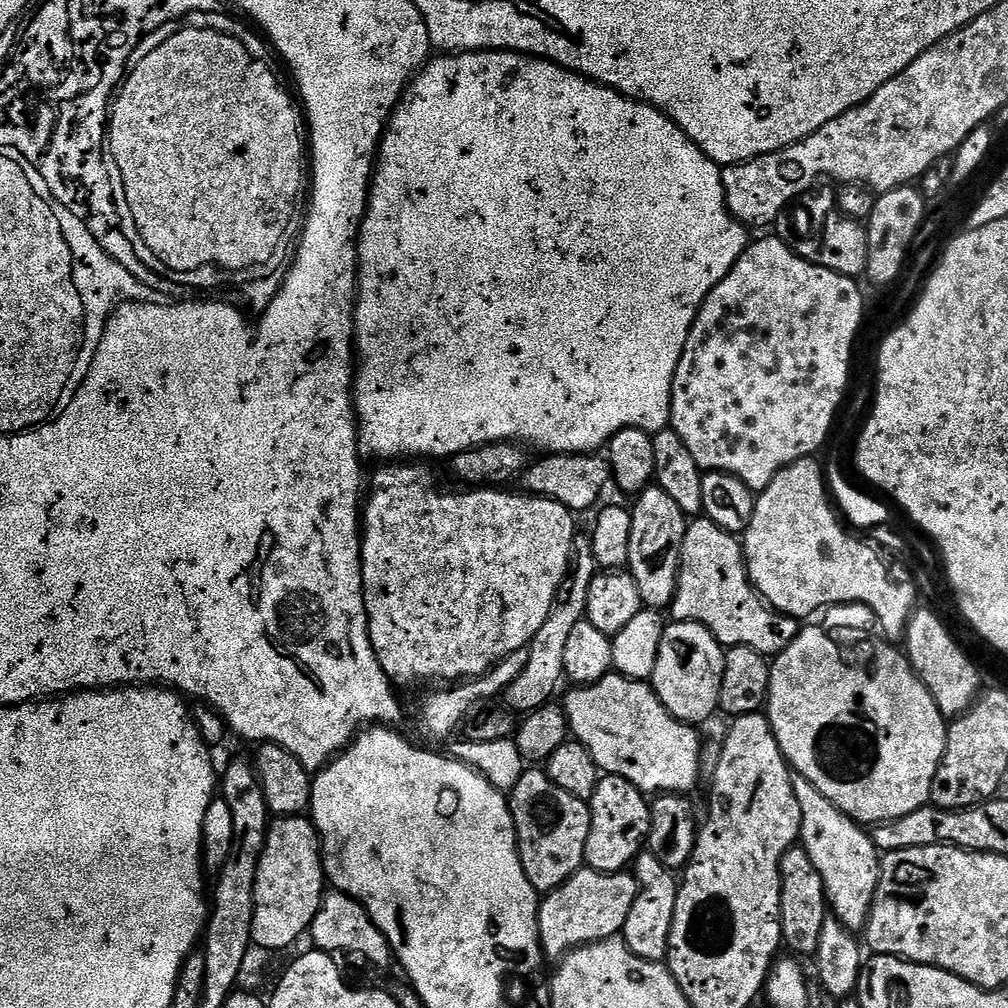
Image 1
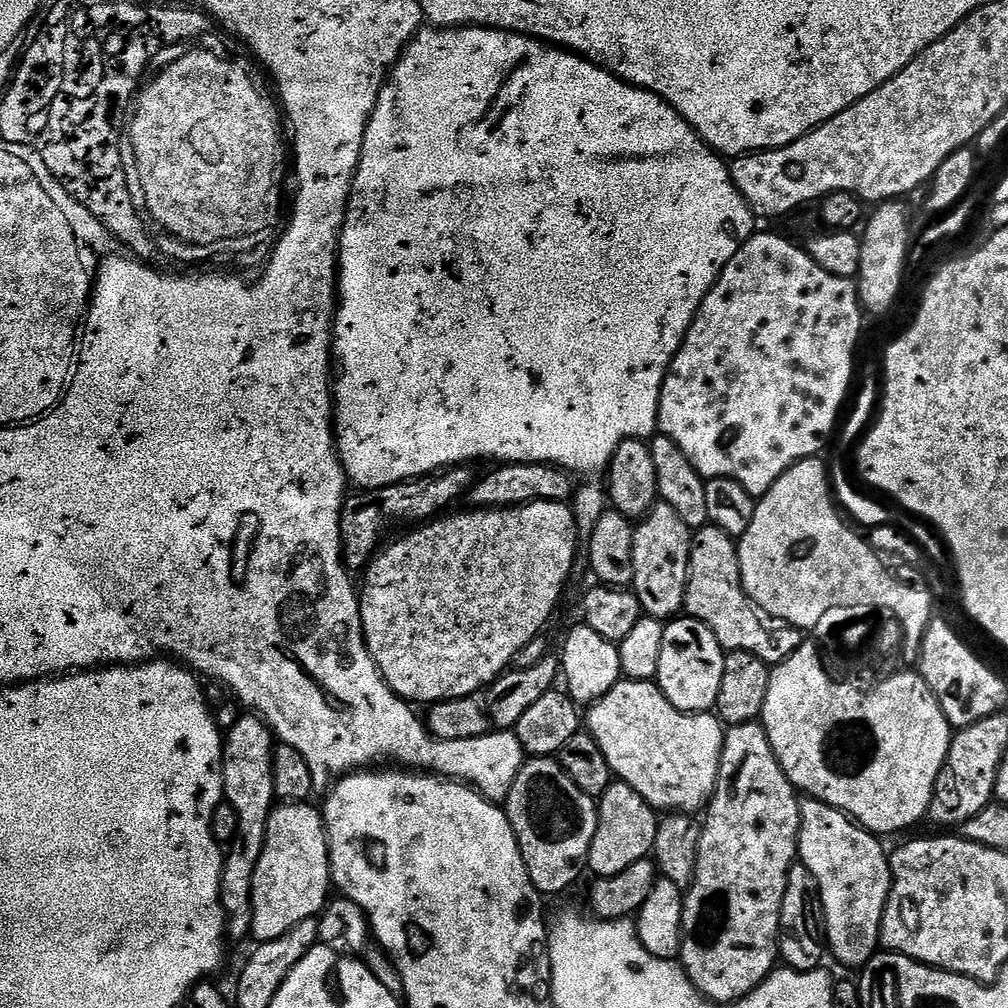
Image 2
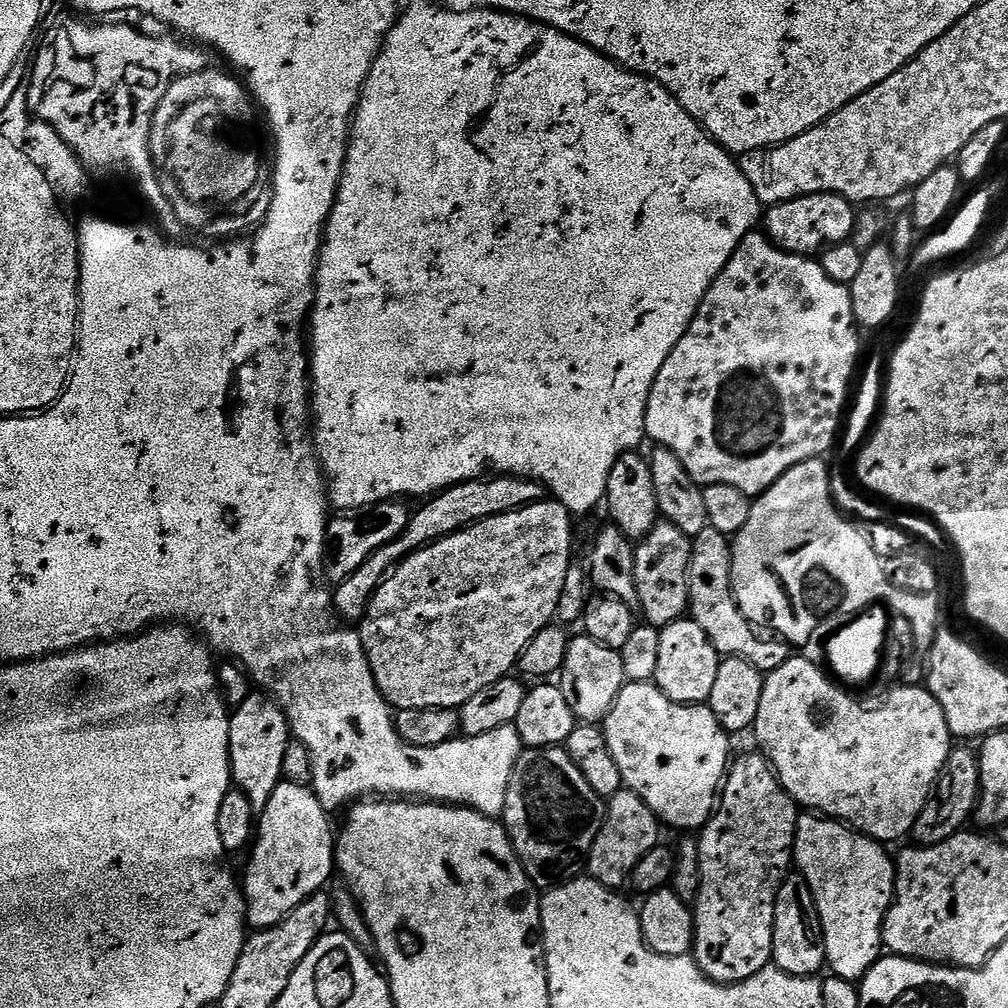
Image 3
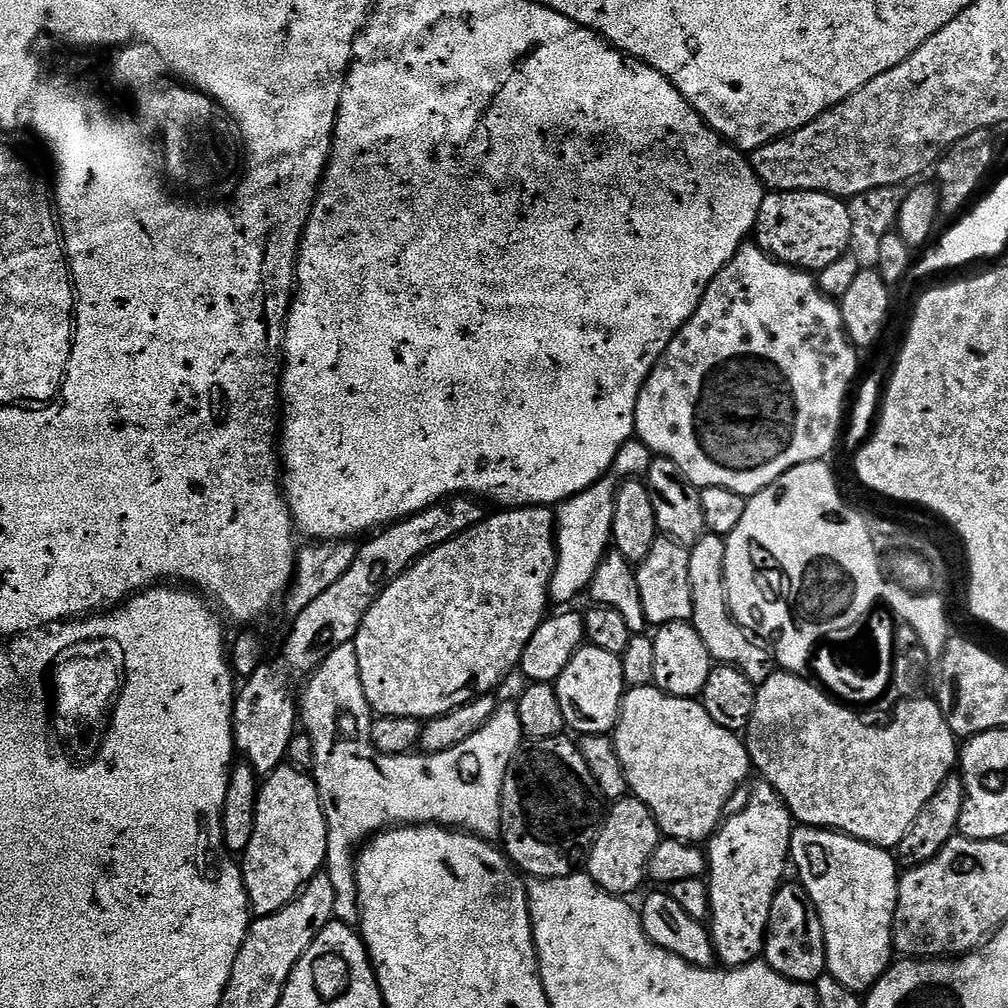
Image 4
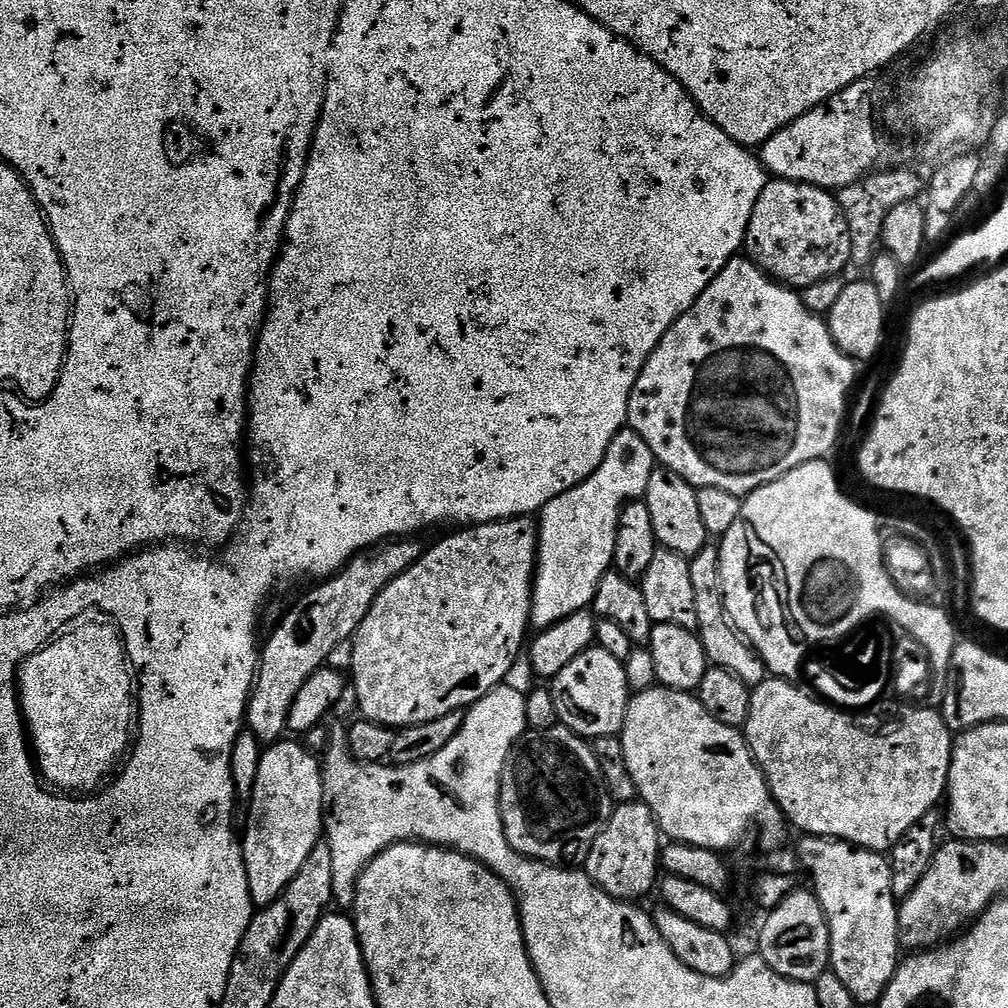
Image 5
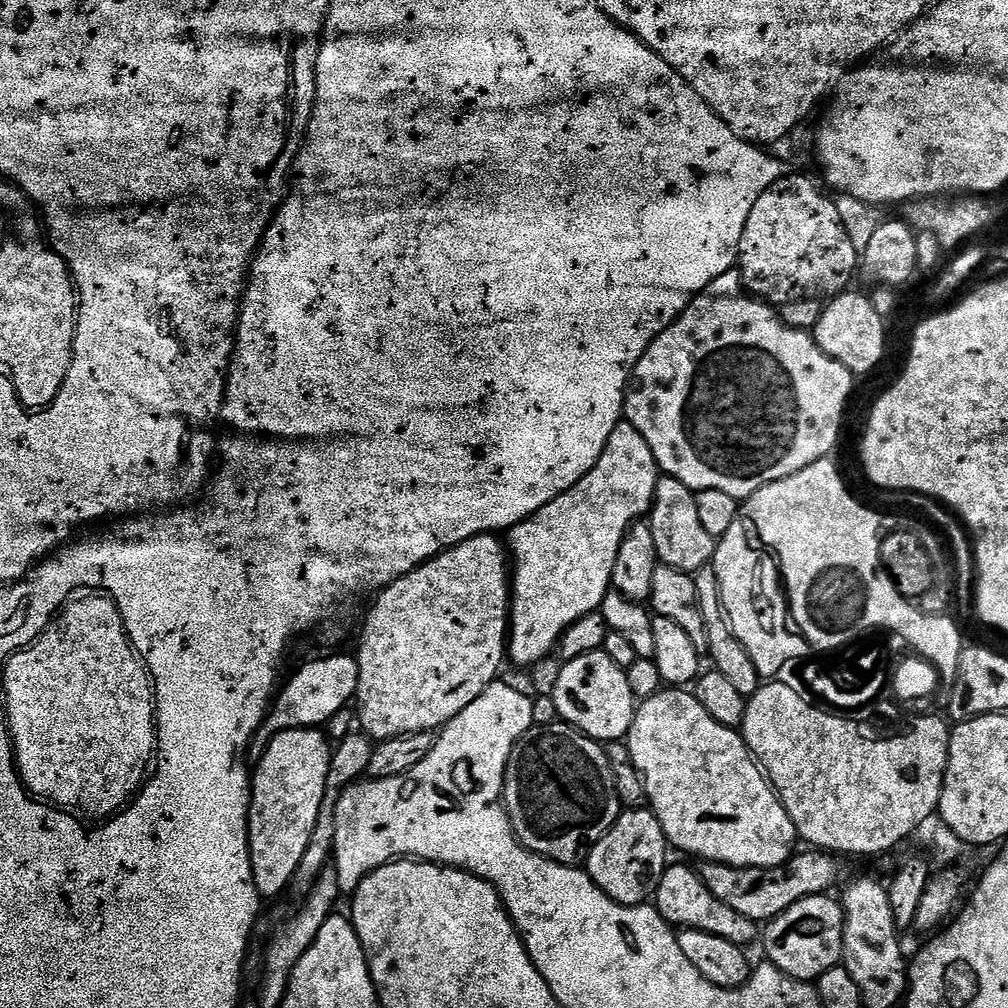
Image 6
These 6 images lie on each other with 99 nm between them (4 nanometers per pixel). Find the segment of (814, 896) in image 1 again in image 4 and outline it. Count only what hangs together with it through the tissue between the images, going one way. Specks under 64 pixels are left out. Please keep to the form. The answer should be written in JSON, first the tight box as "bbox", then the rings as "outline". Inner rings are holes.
{"bbox":[763,882,828,985],"outline":[[[785,882],[780,885],[780,889],[776,891],[776,897],[772,903],[770,910],[770,918],[768,919],[768,934],[764,938],[763,959],[778,974],[782,974],[788,980],[793,980],[796,984],[815,985],[816,979],[825,975],[828,959],[826,958],[826,950],[824,949],[824,931],[822,930],[822,922],[818,918],[818,910],[814,906],[814,902],[810,898],[810,894],[804,889],[803,884],[799,882]]]}

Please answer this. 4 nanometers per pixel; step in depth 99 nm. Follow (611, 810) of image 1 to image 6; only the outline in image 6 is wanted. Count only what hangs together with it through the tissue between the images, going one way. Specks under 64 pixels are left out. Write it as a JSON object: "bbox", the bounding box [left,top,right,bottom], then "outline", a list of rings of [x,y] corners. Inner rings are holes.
{"bbox":[586,807,670,904],"outline":[[[647,807],[621,811],[614,826],[592,847],[586,857],[586,871],[611,900],[619,904],[643,904],[651,901],[662,874],[670,863],[670,845],[655,812]]]}

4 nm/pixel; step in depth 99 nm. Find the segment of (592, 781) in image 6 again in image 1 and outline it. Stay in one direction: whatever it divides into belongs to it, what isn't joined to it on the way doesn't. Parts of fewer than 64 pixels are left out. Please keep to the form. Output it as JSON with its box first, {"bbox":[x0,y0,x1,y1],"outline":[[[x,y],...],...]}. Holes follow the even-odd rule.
{"bbox":[510,766,592,893],"outline":[[[532,766],[524,771],[522,778],[518,778],[513,786],[510,807],[522,870],[536,887],[537,893],[553,892],[585,867],[584,851],[592,817],[589,801],[580,800],[574,794],[566,794],[562,786],[554,786],[554,782],[550,782],[547,771]]]}

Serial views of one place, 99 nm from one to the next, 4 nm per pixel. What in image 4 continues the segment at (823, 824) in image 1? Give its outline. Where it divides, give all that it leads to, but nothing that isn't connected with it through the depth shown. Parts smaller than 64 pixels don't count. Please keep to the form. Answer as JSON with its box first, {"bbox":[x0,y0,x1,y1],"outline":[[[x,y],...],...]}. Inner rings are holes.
{"bbox":[791,826,901,993],"outline":[[[796,826],[792,830],[791,867],[796,868],[799,883],[810,894],[818,910],[818,918],[824,931],[824,949],[828,966],[827,975],[838,978],[842,986],[852,992],[867,993],[879,982],[894,960],[892,947],[892,923],[898,902],[901,869],[898,860],[889,849],[867,844],[844,832],[834,832],[827,828]]]}

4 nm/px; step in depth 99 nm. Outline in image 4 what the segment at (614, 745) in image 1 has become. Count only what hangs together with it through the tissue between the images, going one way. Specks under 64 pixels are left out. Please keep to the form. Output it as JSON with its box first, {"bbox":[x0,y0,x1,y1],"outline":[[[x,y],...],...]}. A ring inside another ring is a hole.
{"bbox":[614,686,750,841],"outline":[[[655,686],[628,688],[625,691],[614,739],[618,758],[622,758],[629,793],[652,811],[661,833],[674,840],[707,841],[725,819],[724,807],[728,799],[750,773],[748,750],[745,741],[737,733],[722,730],[722,726],[718,726],[718,722],[706,714],[699,699],[671,696]]]}

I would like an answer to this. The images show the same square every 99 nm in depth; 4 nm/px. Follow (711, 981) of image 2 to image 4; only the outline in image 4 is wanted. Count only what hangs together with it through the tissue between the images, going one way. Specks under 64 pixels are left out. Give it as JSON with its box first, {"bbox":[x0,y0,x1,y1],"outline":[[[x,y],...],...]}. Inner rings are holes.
{"bbox":[706,784,792,969],"outline":[[[757,784],[748,805],[733,816],[731,813],[706,844],[712,945],[717,961],[725,969],[741,968],[761,959],[772,903],[776,891],[785,883],[784,871],[790,868],[792,811],[769,784]]]}

